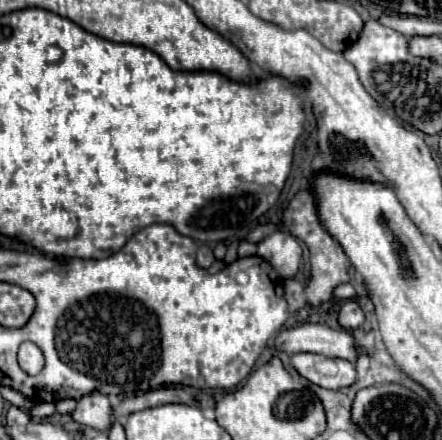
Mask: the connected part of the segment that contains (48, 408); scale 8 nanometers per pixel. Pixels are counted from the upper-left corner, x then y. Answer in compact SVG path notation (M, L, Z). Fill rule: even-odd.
M33 403L33 407L31 407L31 417L35 417L35 419L45 419L45 417L51 417L51 415L55 415L57 413L57 407L55 407L55 403Z

